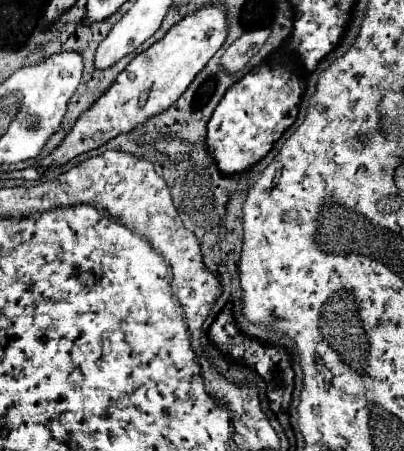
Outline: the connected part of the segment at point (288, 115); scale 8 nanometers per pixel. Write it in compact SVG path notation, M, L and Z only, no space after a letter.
M264 61L236 81L218 103L206 131L206 149L214 159L220 175L234 177L252 169L268 155L272 145L296 121L304 79L294 63Z

